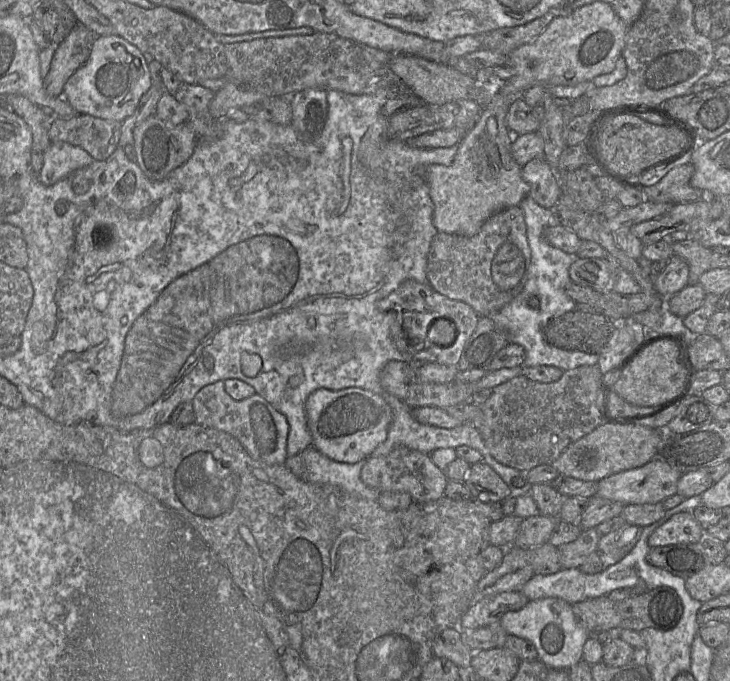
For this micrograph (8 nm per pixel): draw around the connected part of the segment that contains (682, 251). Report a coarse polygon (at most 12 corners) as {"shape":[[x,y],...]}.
{"shape":[[688,239],[671,243],[689,266],[687,285],[711,269],[711,248]]}

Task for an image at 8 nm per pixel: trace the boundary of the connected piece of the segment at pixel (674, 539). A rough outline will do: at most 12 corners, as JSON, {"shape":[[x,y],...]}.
{"shape":[[691,512],[657,527],[650,547],[697,544],[705,532]]}

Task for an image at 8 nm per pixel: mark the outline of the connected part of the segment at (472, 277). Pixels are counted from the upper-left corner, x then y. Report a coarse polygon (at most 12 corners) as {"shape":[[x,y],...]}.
{"shape":[[518,205],[474,236],[438,232],[435,291],[489,317],[522,292],[530,261]]}

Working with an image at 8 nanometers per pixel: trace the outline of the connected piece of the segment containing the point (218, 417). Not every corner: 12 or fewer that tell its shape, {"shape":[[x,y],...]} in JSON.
{"shape":[[224,382],[199,390],[197,424],[232,435],[255,460],[285,464],[287,419]]}

